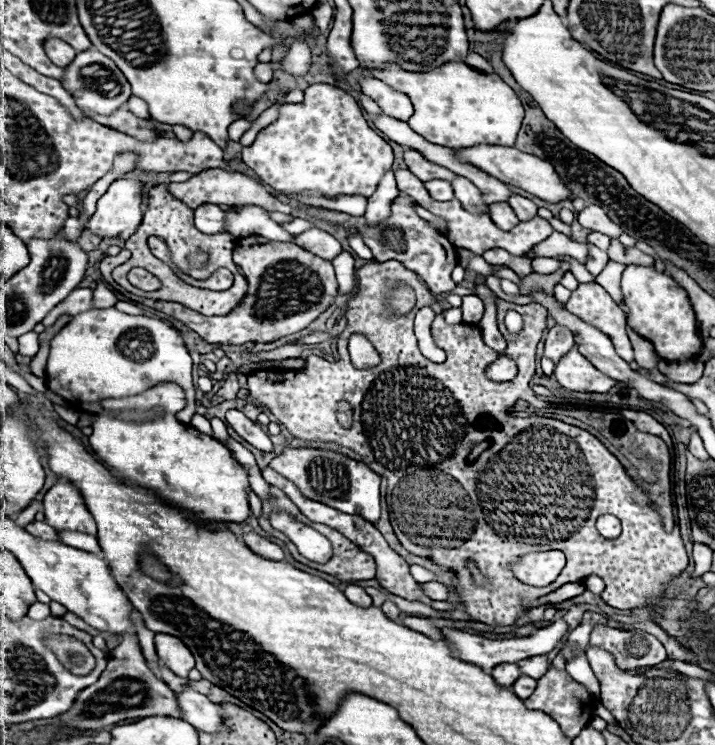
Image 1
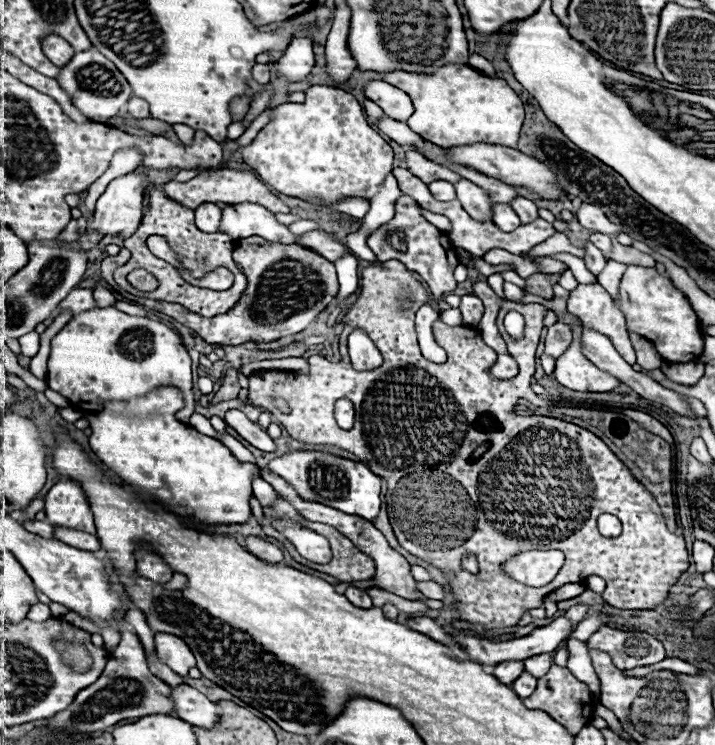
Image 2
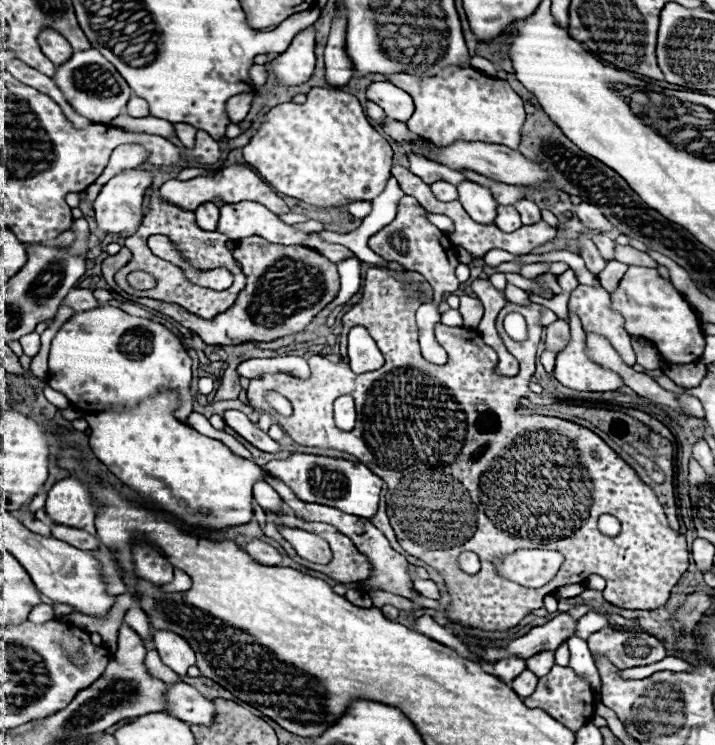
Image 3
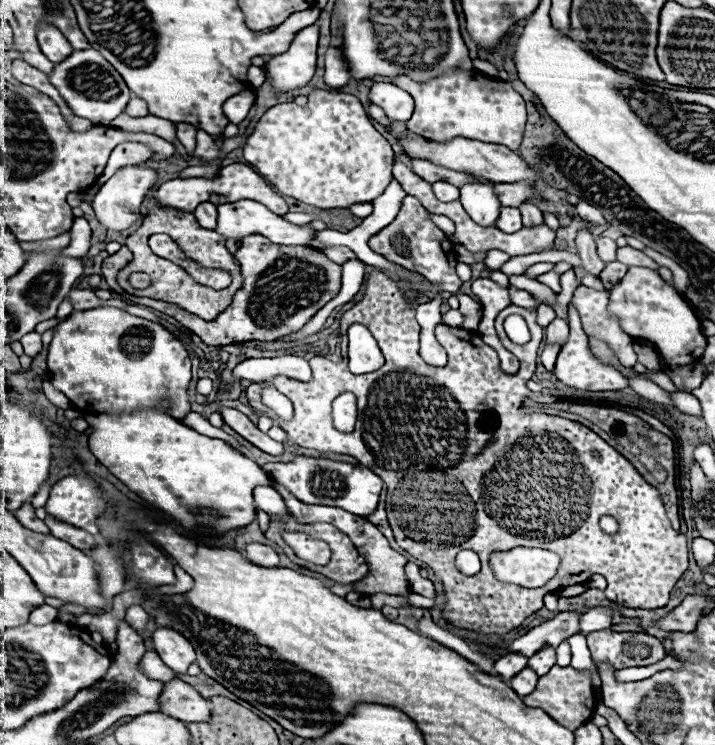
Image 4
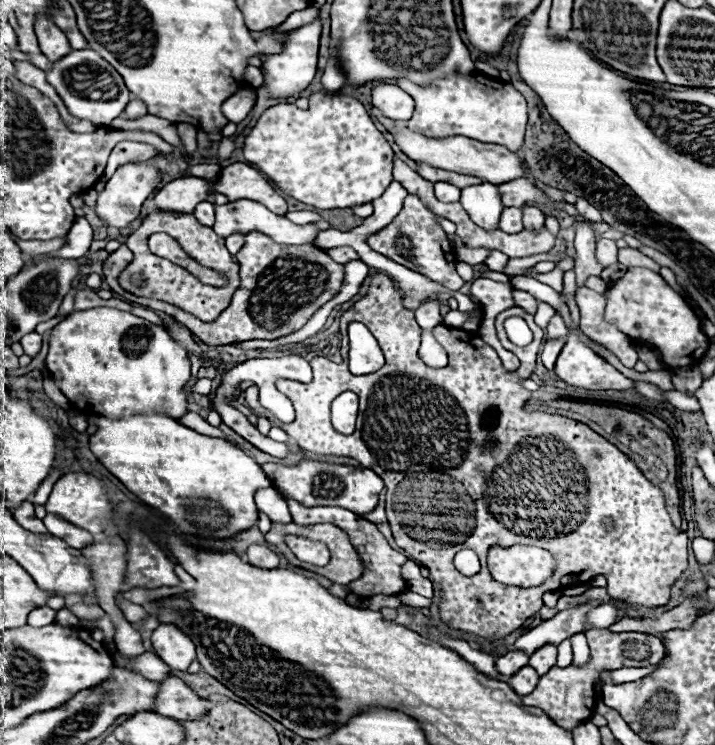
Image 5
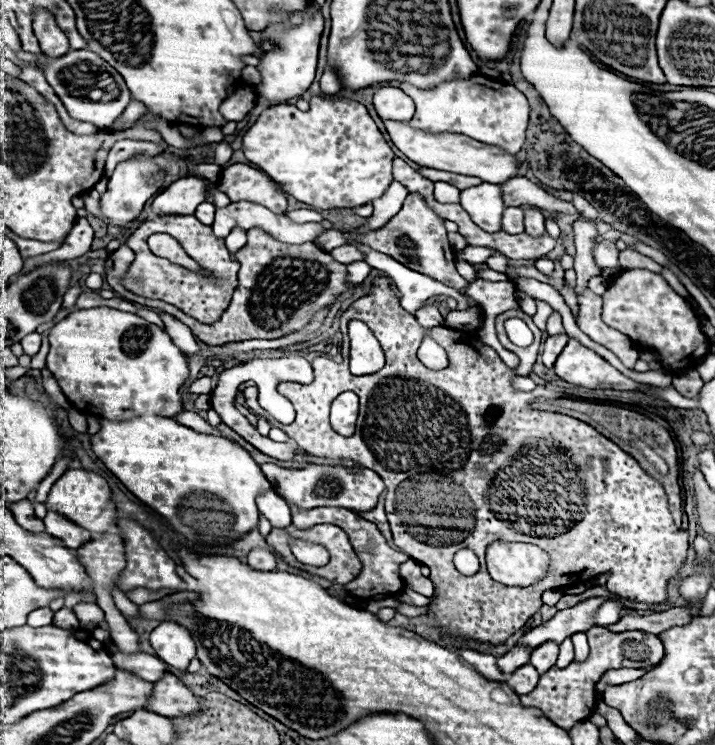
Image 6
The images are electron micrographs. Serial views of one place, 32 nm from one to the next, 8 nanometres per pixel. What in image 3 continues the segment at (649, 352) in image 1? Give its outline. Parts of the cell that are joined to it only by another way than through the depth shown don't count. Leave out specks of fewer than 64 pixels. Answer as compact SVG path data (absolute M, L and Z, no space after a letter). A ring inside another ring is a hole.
M632 338L632 346L634 346L634 352L638 356L638 364L644 366L646 370L656 370L662 366L662 358L660 354L656 352L656 348L644 340L644 338Z

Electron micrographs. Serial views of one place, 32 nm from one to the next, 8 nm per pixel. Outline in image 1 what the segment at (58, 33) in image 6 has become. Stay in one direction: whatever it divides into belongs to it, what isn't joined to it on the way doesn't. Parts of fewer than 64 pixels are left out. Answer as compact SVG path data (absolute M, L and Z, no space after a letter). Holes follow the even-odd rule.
M60 38L44 40L44 52L60 68L66 68L72 62L72 56L76 56L74 48L70 44L66 44L64 40L60 40Z

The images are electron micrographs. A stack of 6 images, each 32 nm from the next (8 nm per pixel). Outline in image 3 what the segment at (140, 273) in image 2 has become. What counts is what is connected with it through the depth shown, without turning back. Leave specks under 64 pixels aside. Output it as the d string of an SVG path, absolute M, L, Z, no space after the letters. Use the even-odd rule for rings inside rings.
M132 272L130 276L128 276L128 282L136 288L136 290L148 290L148 288L152 288L154 286L154 278L150 276L150 274L146 274L146 272Z

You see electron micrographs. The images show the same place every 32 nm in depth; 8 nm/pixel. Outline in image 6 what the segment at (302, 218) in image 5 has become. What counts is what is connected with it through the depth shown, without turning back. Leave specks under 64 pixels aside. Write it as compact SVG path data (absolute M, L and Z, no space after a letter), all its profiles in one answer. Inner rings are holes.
M294 210L294 212L288 212L288 216L292 216L292 220L298 220L298 222L322 222L322 214L316 212L316 210Z

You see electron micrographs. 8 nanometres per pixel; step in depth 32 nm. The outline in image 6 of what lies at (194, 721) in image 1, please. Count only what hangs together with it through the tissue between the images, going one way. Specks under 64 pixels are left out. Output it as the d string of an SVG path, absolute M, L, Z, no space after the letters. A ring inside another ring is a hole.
M164 672L164 676L154 684L154 690L148 696L146 704L148 712L156 712L166 718L194 714L200 708L202 700L198 700L188 688L184 688L184 684L180 684L180 680L170 672Z

